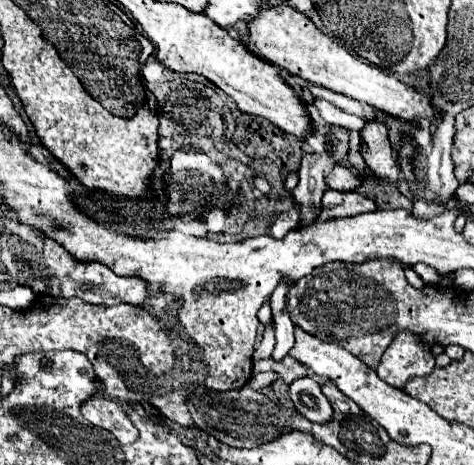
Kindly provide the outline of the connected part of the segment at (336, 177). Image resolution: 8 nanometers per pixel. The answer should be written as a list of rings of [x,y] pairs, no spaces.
[[[335,165],[333,171],[329,175],[325,175],[325,183],[329,189],[335,189],[335,191],[353,191],[355,187],[361,185],[361,181],[343,165]]]

